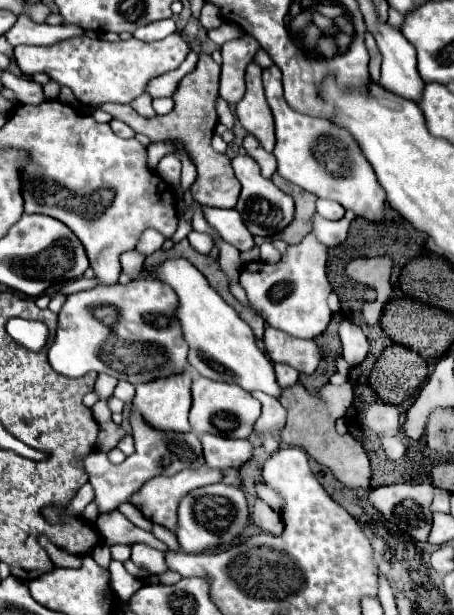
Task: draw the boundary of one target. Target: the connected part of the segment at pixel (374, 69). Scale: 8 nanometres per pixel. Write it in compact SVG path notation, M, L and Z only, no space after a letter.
M369 32L365 34L365 46L367 46L369 56L371 56L371 60L369 60L369 76L371 76L373 82L379 82L379 74L381 74L381 54L379 54L377 44L375 44L375 38Z

